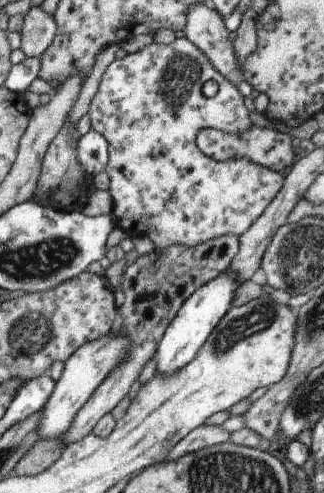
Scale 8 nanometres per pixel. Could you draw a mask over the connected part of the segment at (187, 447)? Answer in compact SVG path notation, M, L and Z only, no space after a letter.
M202 424L193 429L183 440L180 440L169 455L170 460L178 459L180 456L196 451L206 446L219 444L231 439L232 433L223 429L221 426L210 426Z

